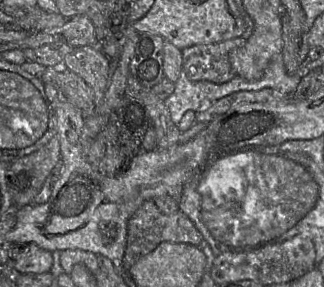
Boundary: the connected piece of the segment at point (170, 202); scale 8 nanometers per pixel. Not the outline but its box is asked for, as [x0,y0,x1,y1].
[124,195,204,269]

